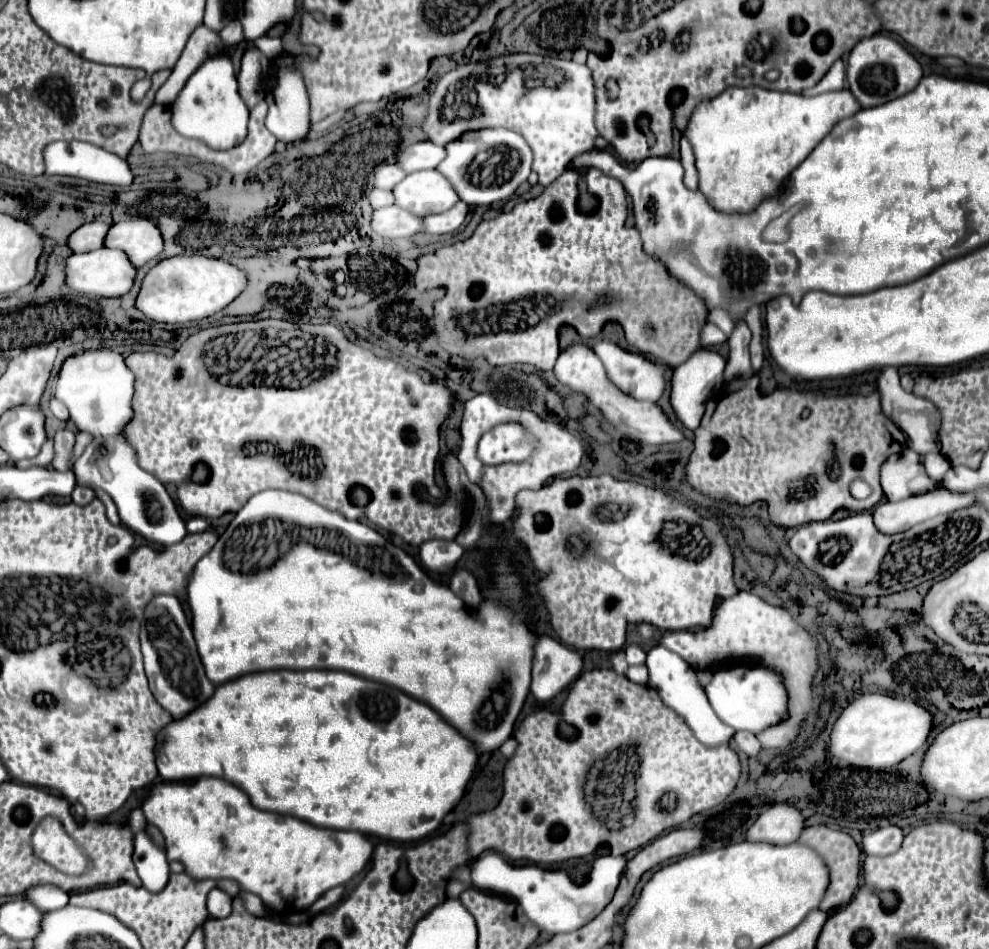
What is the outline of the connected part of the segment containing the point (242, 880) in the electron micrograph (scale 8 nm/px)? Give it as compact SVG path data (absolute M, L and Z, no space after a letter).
M199 777L185 783L157 783L141 809L147 823L161 831L169 861L181 861L185 871L195 879L235 879L245 891L259 895L263 903L275 911L285 911L281 907L293 907L295 893L297 911L307 909L325 891L345 885L359 875L373 853L373 843L357 831L323 829L289 815L255 809L245 791L219 777Z

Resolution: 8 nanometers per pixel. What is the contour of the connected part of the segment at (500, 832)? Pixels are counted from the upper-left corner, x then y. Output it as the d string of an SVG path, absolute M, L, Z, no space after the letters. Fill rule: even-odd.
M593 669L583 673L575 681L565 705L561 707L561 713L531 713L515 731L519 745L515 757L507 761L503 771L505 795L501 803L493 811L469 817L471 855L479 857L483 851L497 851L513 861L529 859L539 865L555 865L573 857L591 855L601 843L611 843L611 831L617 831L613 833L613 855L625 855L637 847L643 847L665 829L677 827L679 823L689 821L693 815L723 803L739 781L739 757L729 745L705 747L693 733L691 751L697 751L697 755L691 751L687 755L687 727L689 725L685 719L667 707L655 689L631 683L625 675L617 675L613 669ZM619 769L638 769L636 799L633 783L629 781L633 775Z

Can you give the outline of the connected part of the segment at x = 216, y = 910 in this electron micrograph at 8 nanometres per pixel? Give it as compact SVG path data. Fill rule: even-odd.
M211 889L209 891L209 895L207 895L209 917L213 917L213 919L229 917L231 915L231 905L233 905L233 899L225 891L221 891L221 889Z

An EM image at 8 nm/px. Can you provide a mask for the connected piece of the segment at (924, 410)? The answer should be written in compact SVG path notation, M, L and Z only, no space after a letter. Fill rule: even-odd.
M883 367L881 375L877 379L877 387L879 387L879 393L881 393L883 413L907 435L907 447L911 447L921 457L931 453L931 451L937 451L939 449L939 427L941 427L939 409L931 401L903 391L901 385L899 385L897 367Z

